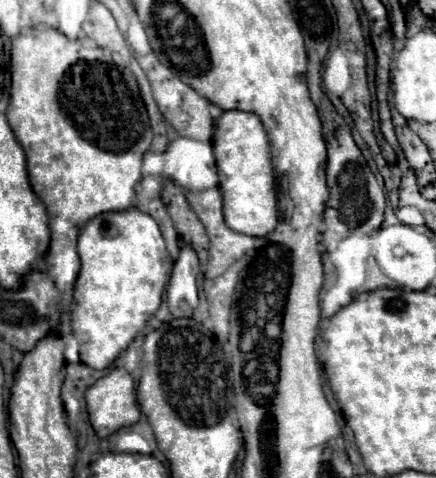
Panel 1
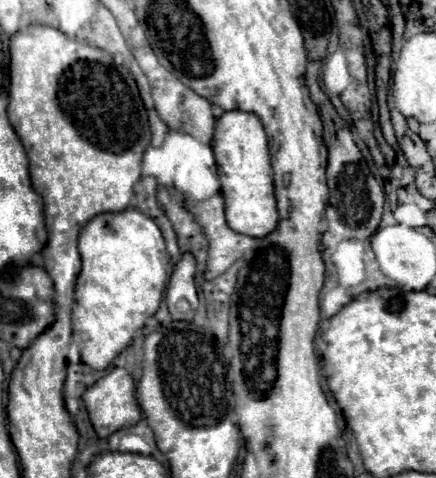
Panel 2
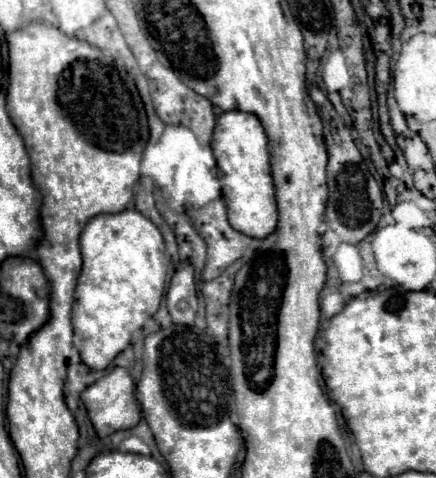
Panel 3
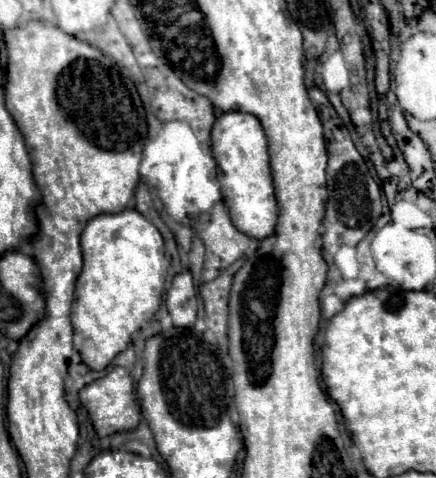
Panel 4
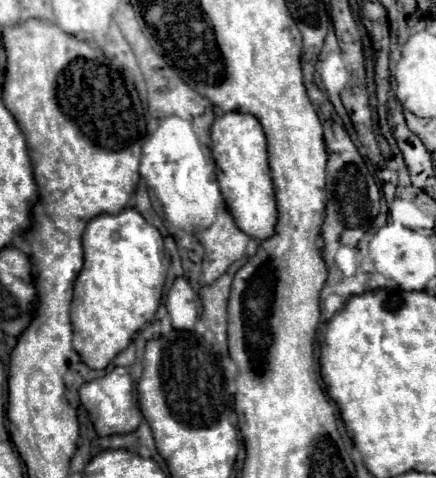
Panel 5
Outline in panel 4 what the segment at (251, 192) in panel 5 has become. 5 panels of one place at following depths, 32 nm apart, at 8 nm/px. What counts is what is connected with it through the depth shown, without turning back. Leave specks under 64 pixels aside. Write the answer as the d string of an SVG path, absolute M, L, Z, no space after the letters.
M224 112L218 116L212 128L212 154L218 164L220 190L232 216L232 224L256 240L272 236L278 220L278 208L268 164L268 144L256 116L244 112Z

